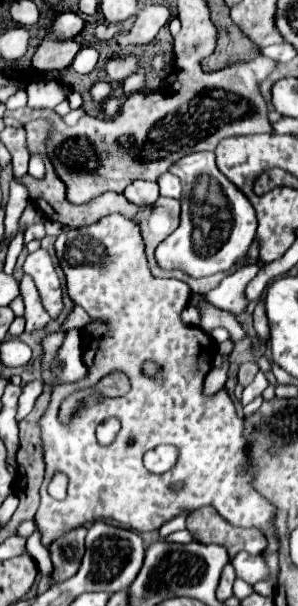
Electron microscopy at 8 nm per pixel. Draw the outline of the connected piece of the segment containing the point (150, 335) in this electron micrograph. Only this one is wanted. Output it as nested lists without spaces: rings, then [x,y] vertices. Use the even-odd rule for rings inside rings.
[[[120,214],[106,216],[86,228],[62,232],[56,238],[56,254],[66,274],[70,298],[76,300],[76,304],[82,306],[92,318],[102,318],[102,322],[92,322],[84,328],[84,364],[88,368],[88,376],[80,380],[78,384],[64,386],[60,382],[54,382],[56,390],[54,390],[52,402],[40,420],[46,474],[40,488],[42,502],[34,520],[42,532],[42,544],[48,546],[58,536],[100,518],[112,518],[118,524],[124,524],[132,530],[156,530],[184,508],[196,510],[202,506],[214,506],[220,512],[220,516],[232,526],[262,530],[268,536],[266,554],[278,554],[280,540],[276,536],[276,526],[274,526],[276,508],[270,500],[266,500],[260,492],[256,492],[252,484],[254,470],[248,468],[250,444],[244,438],[244,422],[236,416],[234,404],[224,390],[220,390],[212,398],[202,394],[202,384],[206,374],[212,368],[212,356],[216,346],[214,346],[214,340],[208,334],[204,334],[204,330],[186,326],[180,320],[180,312],[188,306],[190,288],[180,280],[158,280],[150,274],[138,224],[134,224],[132,220]],[[146,360],[158,362],[166,370],[166,374],[156,380],[142,376],[140,370],[142,370],[142,362]],[[112,372],[124,372],[128,376],[132,388],[126,396],[92,398],[90,404],[82,408],[72,418],[70,424],[58,422],[58,410],[66,396],[70,396],[74,390],[80,390],[80,388],[92,388],[94,384],[100,382],[100,378]],[[110,416],[120,418],[122,430],[110,446],[100,446],[96,442],[96,426]],[[160,444],[178,446],[180,456],[178,456],[178,462],[170,468],[170,472],[150,474],[142,464],[142,456],[148,448],[156,448]],[[56,472],[62,472],[68,476],[68,496],[62,502],[50,500],[50,494],[46,492],[46,486],[50,484]]]

